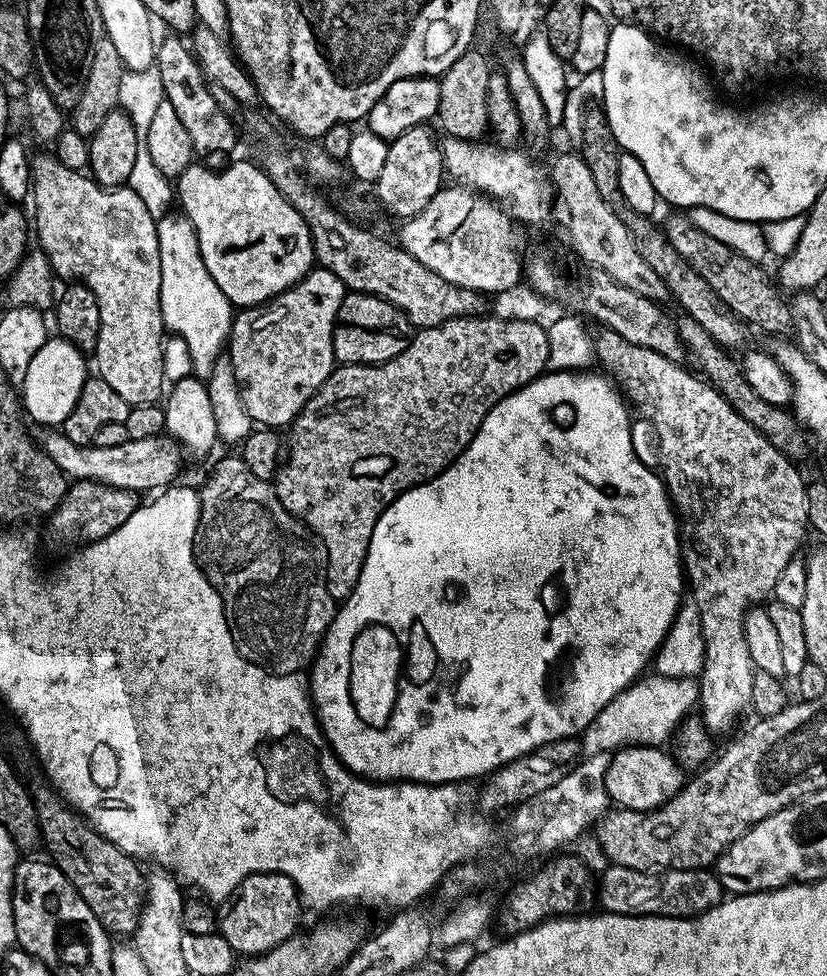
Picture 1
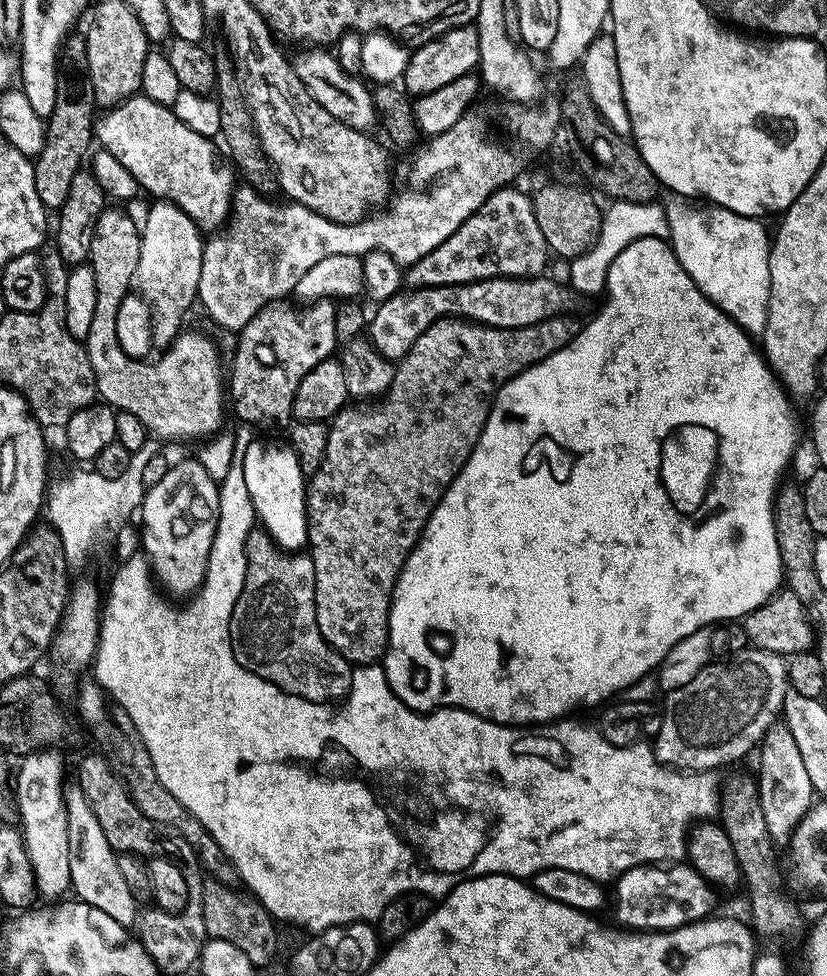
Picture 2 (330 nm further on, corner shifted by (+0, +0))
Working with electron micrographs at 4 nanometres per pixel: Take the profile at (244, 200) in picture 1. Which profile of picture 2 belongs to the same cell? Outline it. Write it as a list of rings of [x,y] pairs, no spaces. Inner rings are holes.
[[[142,94],[131,96],[115,108],[107,109],[95,121],[94,136],[103,151],[114,154],[114,158],[118,158],[118,162],[122,162],[122,166],[126,166],[126,170],[134,174],[145,193],[148,191],[156,200],[169,200],[171,204],[177,204],[201,230],[215,229],[228,220],[232,210],[232,193],[238,184],[233,165],[225,159],[222,152],[220,157],[215,139],[190,130],[190,126],[178,119],[171,108]]]

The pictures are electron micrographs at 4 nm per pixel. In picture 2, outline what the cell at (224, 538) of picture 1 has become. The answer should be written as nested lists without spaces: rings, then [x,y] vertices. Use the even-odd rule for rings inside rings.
[[[252,531],[246,538],[246,582],[242,586],[242,594],[238,594],[238,602],[234,602],[228,629],[234,658],[243,668],[258,674],[258,678],[298,698],[319,704],[328,704],[332,700],[340,702],[347,697],[352,685],[353,665],[342,658],[342,654],[335,652],[318,630],[316,583],[311,555],[300,550],[285,551],[265,531]]]

